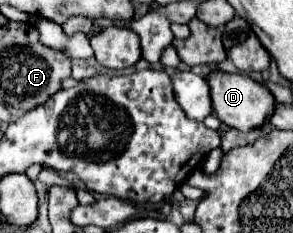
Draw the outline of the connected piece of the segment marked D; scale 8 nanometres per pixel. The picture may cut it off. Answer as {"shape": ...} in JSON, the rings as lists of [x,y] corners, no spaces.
{"shape":[[[215,72],[207,78],[207,82],[211,86],[213,110],[223,124],[227,124],[239,132],[251,132],[255,128],[261,128],[265,122],[269,122],[269,116],[273,116],[273,108],[277,106],[275,96],[263,84],[251,80],[249,76]]]}

